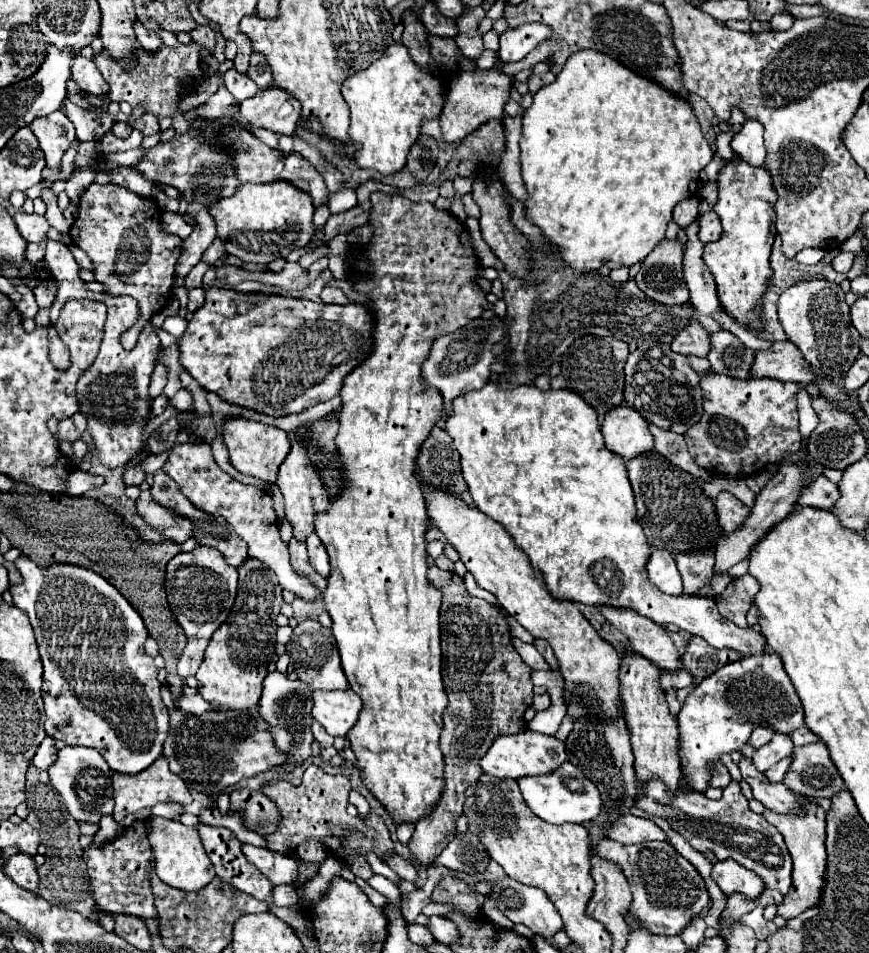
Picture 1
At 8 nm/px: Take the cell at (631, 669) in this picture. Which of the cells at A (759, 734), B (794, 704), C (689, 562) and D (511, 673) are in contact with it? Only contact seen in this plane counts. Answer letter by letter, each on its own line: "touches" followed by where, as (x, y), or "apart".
A: apart
B: touches (677, 748)
C: apart
D: apart

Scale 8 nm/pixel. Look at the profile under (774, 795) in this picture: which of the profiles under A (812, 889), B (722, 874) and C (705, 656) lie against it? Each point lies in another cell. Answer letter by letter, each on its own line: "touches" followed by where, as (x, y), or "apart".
A: touches (787, 813)
B: apart
C: apart

